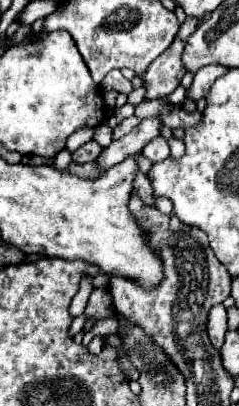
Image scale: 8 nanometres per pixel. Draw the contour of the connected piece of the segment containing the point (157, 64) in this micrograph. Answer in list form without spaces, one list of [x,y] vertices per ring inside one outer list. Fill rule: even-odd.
[[[187,19],[181,25],[179,33],[175,35],[175,41],[171,43],[171,47],[147,67],[147,71],[141,77],[143,87],[145,87],[145,99],[167,97],[179,87],[179,83],[185,75],[185,67],[181,63],[181,53],[187,43],[187,37],[197,31],[199,23],[201,21],[197,21],[197,19]]]

